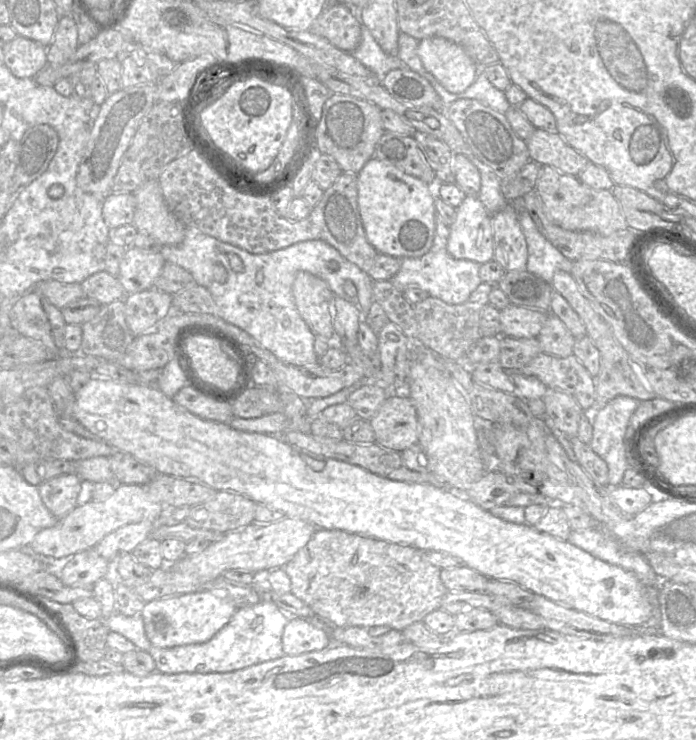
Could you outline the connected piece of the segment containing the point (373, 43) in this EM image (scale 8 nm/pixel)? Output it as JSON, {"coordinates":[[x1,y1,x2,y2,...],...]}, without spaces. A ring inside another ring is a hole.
{"coordinates":[[363,24,360,43,351,53,379,80,390,70,407,68,397,56,387,54]]}

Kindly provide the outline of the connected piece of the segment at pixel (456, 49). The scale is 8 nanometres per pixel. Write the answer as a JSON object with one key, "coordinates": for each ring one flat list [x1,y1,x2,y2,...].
{"coordinates":[[442,37,420,40,417,55,425,70,451,93,465,91,481,68,463,47]]}

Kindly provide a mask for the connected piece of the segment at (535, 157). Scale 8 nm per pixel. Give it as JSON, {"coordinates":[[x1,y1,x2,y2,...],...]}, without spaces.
{"coordinates":[[536,129,525,142,531,161,552,166,572,176,577,177,591,163,567,144,556,131]]}

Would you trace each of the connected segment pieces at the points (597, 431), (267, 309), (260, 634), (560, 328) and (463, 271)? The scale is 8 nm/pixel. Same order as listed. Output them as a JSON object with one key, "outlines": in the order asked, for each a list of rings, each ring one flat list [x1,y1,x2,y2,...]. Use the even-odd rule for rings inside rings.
{"outlines":[[[619,396,590,414,592,438,589,446,608,466,607,486,622,484,624,472,629,467,625,434,640,402,629,396]],[[185,228,182,243,176,246,163,245,160,253,166,262,184,268,191,273,197,284,209,290,216,304,216,314,249,333,285,363,296,366,314,365,319,363,320,359,314,350,316,335,301,317,292,294,296,274,302,271,324,280,335,296,359,309,361,316,357,346,366,355,377,354,377,334,366,321,373,300,374,280,324,241,304,241,277,251,253,254,195,228],[216,263,222,264,226,270,227,278,224,282,219,282,214,277,213,265],[346,281,355,285,355,297,350,297,344,292,343,285]],[[262,599,259,603,237,609,229,623,212,639,201,644,183,645,173,648,157,648,151,645,141,617,116,613,104,619,111,632,118,633,131,641,138,650,147,652,155,662,157,672,179,673,228,673,255,664,260,664,284,656,282,635,290,617,273,602]],[[547,312,547,320,537,338,543,353,559,358,571,356,576,342,565,324,550,312]],[[436,214,434,241,428,253,417,258,400,259,400,269,389,281,400,291,407,287,418,287,428,292,430,297,438,298,447,304,465,303,471,293,482,283,479,277,481,264,452,257,447,251,449,232,450,228]]]}

